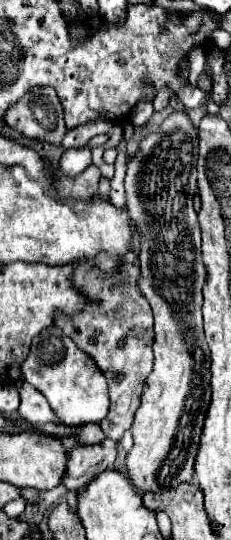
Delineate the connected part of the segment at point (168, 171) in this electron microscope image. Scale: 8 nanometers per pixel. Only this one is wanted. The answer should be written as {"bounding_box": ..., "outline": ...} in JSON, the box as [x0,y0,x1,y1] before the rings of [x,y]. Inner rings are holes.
{"bounding_box":[125,110,211,494],"outline":[[[177,110],[139,144],[139,150],[127,164],[125,176],[127,210],[141,238],[139,288],[149,300],[155,314],[155,366],[149,378],[145,380],[141,406],[131,426],[133,448],[129,450],[125,460],[127,478],[139,494],[171,490],[181,482],[193,480],[193,462],[199,448],[203,420],[211,402],[211,358],[203,336],[201,316],[201,288],[205,284],[205,266],[201,260],[201,230],[197,222],[197,212],[193,208],[193,196],[197,194],[197,144],[197,128],[185,112]]]}

